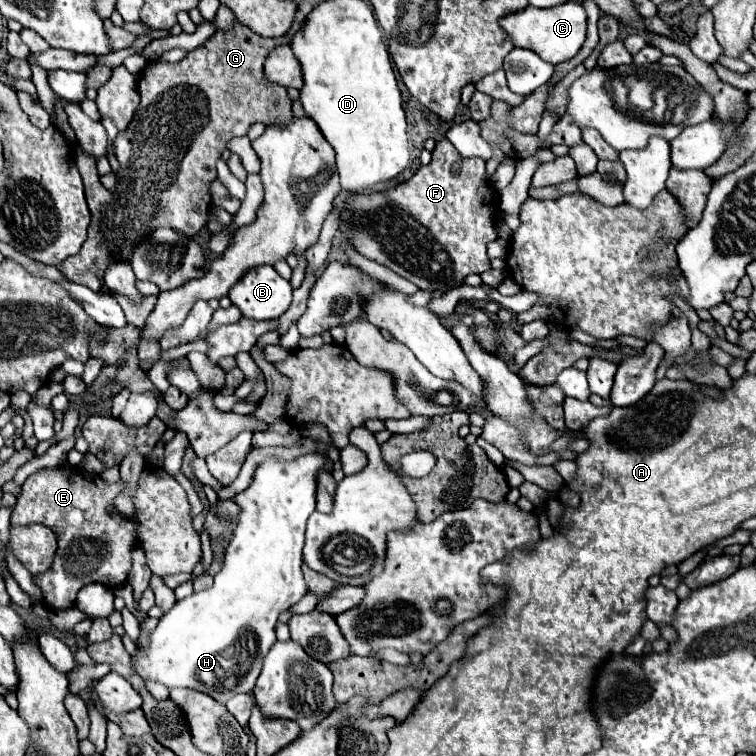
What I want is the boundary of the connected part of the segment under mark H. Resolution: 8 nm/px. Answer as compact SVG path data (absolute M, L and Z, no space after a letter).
M314 453L302 455L290 463L268 459L256 469L252 485L236 495L236 503L240 505L242 513L234 529L234 537L226 549L224 567L214 577L212 589L176 601L176 605L162 615L156 629L150 633L148 645L138 647L138 651L132 655L134 671L144 681L158 681L168 689L196 689L210 695L218 703L226 703L236 693L252 691L260 675L262 661L276 641L274 625L278 621L278 615L290 605L298 603L308 591L300 569L304 531L306 521L316 507L316 477L324 469L324 465L326 457Z

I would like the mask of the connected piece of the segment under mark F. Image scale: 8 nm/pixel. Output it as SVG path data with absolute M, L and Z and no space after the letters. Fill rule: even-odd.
M442 139L432 151L432 161L422 165L406 183L382 193L362 193L358 197L350 195L344 211L340 213L340 231L364 257L392 269L420 289L446 293L452 289L452 281L464 281L462 277L468 277L470 273L484 273L490 269L486 245L498 237L494 231L494 217L500 199L492 185L484 179L484 165L486 163L482 159L460 157L456 147L448 139ZM456 161L462 161L460 173L452 171Z

